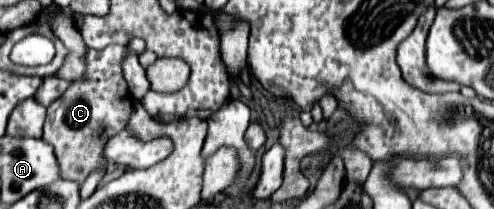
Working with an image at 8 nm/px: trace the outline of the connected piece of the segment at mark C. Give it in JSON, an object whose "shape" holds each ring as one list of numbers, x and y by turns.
{"shape":[[124,46,88,50,84,76,80,80,74,80,68,90,48,106,44,140,54,148,60,176,66,180,84,182,94,168,106,166,106,158,102,152,104,144,126,126,128,114,132,110,132,100,120,68,122,58]]}

